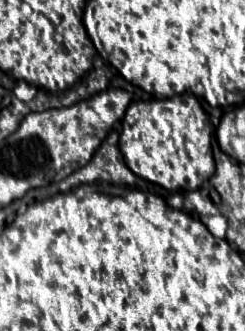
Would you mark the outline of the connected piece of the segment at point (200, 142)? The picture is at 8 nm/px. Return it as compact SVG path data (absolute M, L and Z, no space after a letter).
M187 93L169 99L152 98L135 101L127 107L119 149L127 167L135 175L169 191L195 191L215 173L211 153L212 135L213 125L195 95Z

